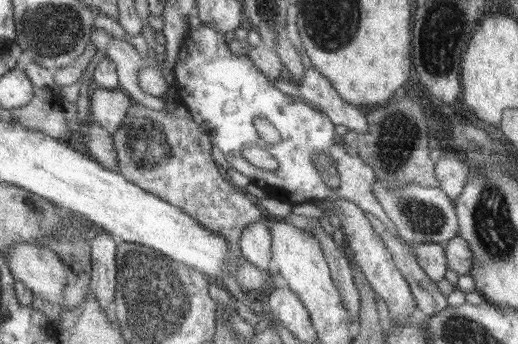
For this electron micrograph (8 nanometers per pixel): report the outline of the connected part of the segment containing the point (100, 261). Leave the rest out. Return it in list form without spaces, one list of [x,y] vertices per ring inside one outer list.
[[[102,231],[92,239],[92,291],[100,305],[108,311],[110,303],[118,299],[118,245],[112,233]]]

